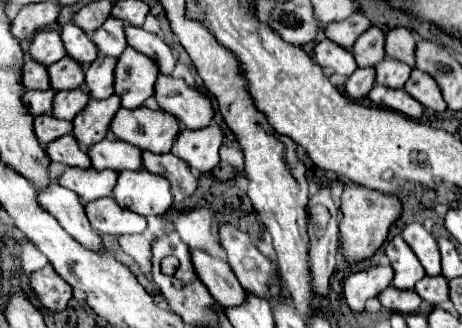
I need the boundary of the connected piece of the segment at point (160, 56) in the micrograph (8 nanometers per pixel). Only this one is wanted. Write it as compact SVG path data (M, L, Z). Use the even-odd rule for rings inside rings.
M126 26L126 42L128 46L132 46L136 52L148 56L150 60L154 60L158 64L158 72L160 74L170 74L174 70L174 56L168 48L168 44L158 38L156 34L146 32L144 28L134 28L134 26Z

